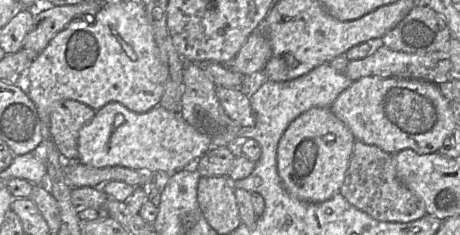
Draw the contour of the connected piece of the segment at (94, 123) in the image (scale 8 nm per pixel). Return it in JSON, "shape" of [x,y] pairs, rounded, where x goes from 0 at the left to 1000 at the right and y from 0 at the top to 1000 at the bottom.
{"shape":[[[239,434],[209,472],[198,515],[185,528],[170,574],[170,685],[200,711],[270,706],[311,719],[333,736],[335,774],[348,779],[367,745],[420,706],[459,634],[454,587],[407,523],[391,481],[341,451],[315,481],[296,481],[259,434]]]}

